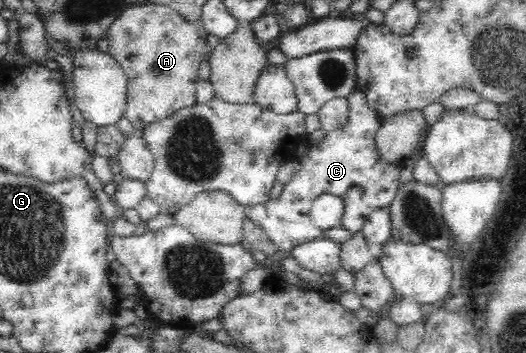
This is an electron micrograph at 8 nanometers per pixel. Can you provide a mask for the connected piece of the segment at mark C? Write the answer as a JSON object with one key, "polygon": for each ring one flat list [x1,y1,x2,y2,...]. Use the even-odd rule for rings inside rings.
{"polygon":[[355,89,348,95,348,120,339,129,327,132,319,143,308,145,297,158,299,169,291,173,283,190,277,197,244,205,244,214,265,230,278,252,290,252,297,245,319,238,331,238,343,243,352,233,361,230,367,216,376,207,389,206,398,191,398,177,401,169,421,157,421,146,411,155,387,160,377,148,376,135,384,124,379,109,370,105,368,95],[331,192,345,203,345,223,329,231,314,226,309,215,309,206,320,193]]}

